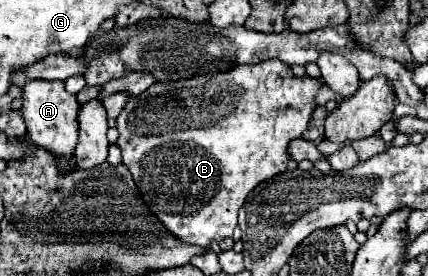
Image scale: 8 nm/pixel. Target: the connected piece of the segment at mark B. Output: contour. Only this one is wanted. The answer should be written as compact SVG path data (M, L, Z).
M262 61L226 73L154 83L138 97L128 99L116 117L116 129L120 133L116 145L122 151L124 165L132 173L142 199L170 235L182 243L208 249L212 241L220 243L232 237L238 211L246 197L262 181L286 171L290 161L286 147L290 139L302 137L308 129L318 89L320 79L308 75L294 77L292 69L280 61Z

